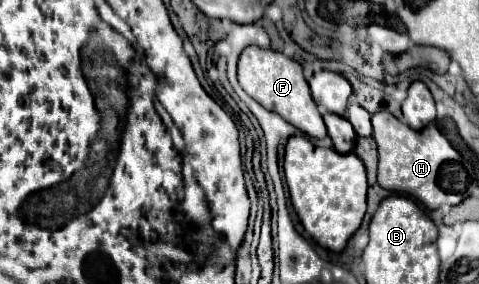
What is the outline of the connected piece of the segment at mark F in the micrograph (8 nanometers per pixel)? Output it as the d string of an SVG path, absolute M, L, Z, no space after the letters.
M251 45L243 49L239 57L239 85L265 109L279 113L285 121L295 125L299 131L303 131L309 137L323 139L327 135L325 123L317 111L317 105L311 97L309 85L301 73L301 65L289 57L285 57L279 51L273 49L261 49L257 45Z

